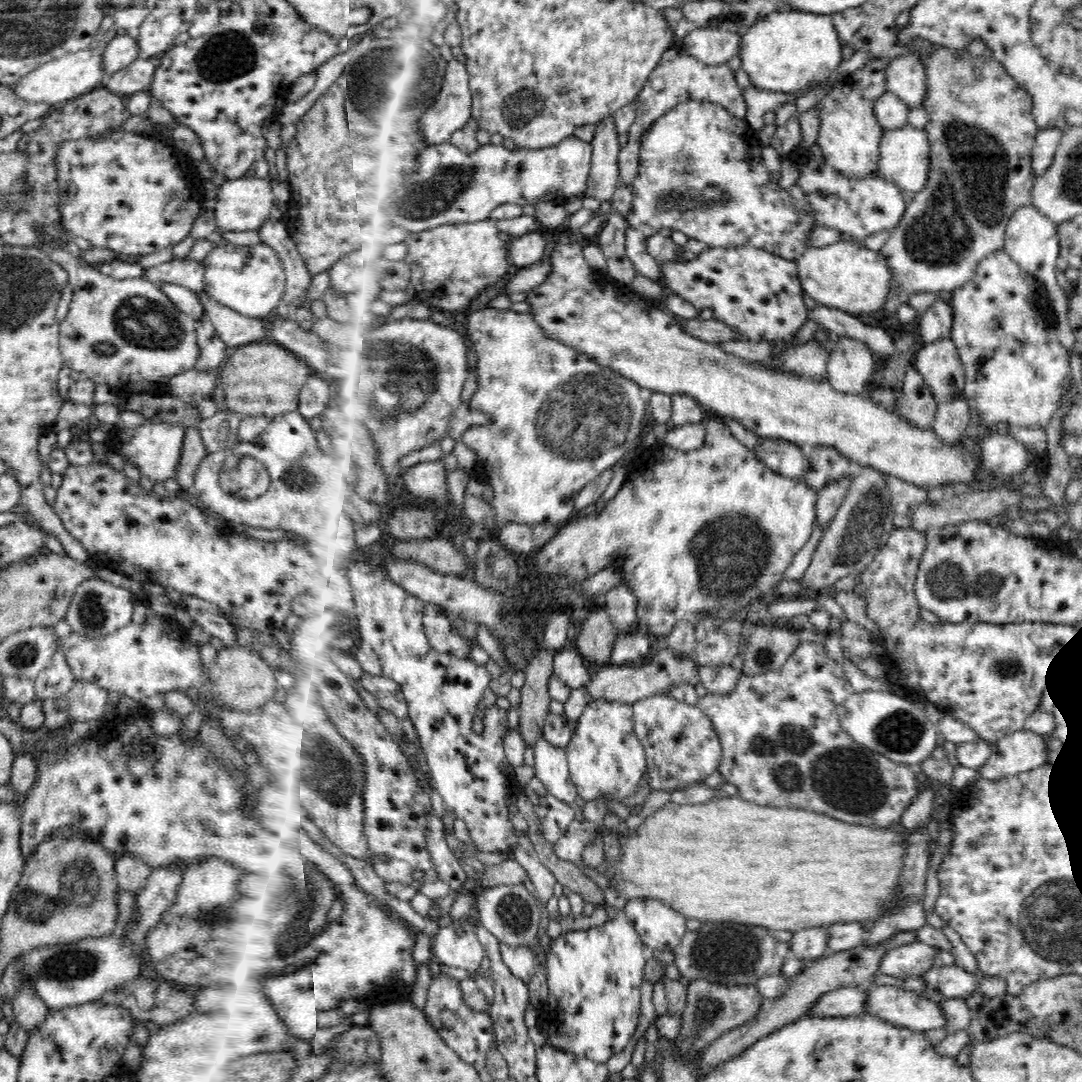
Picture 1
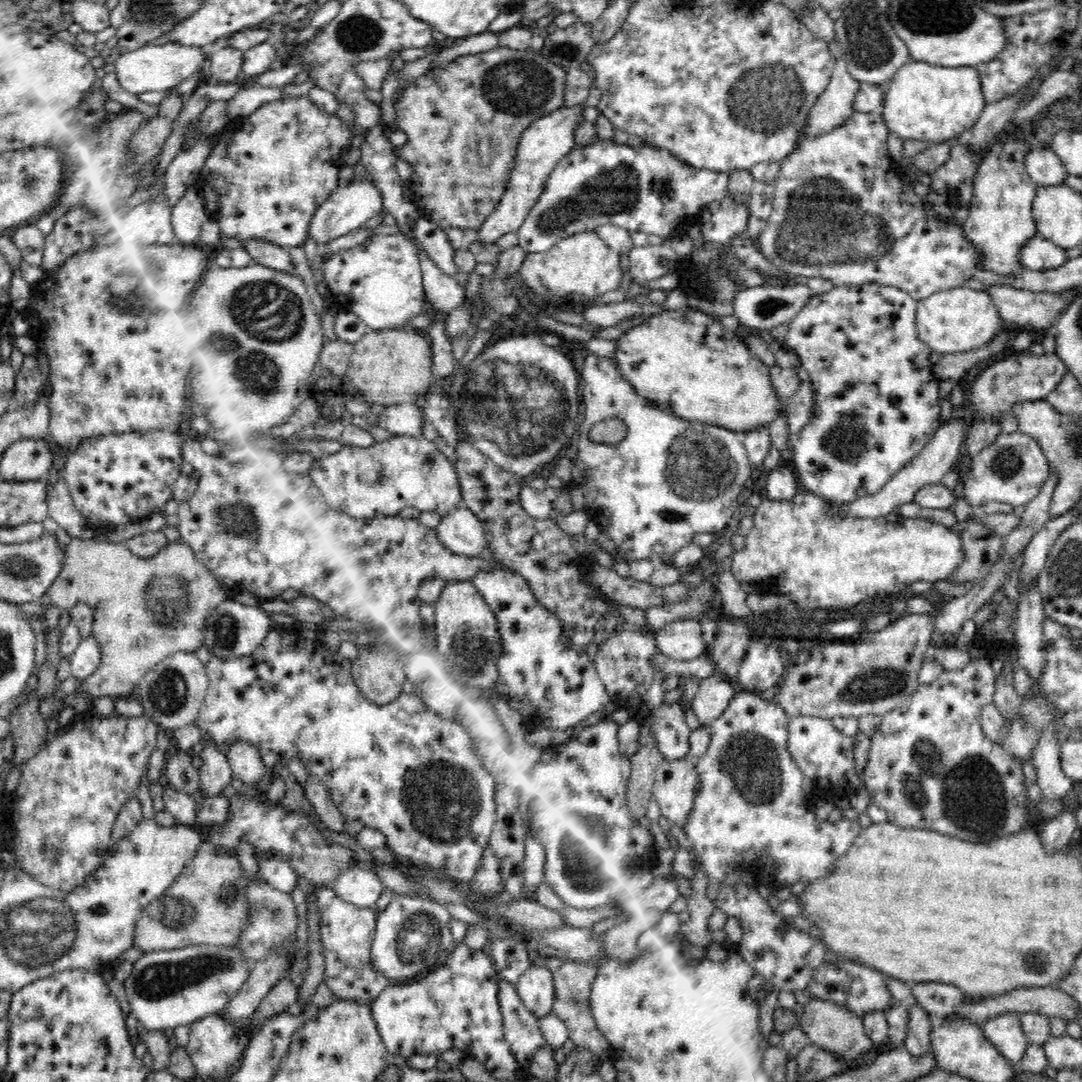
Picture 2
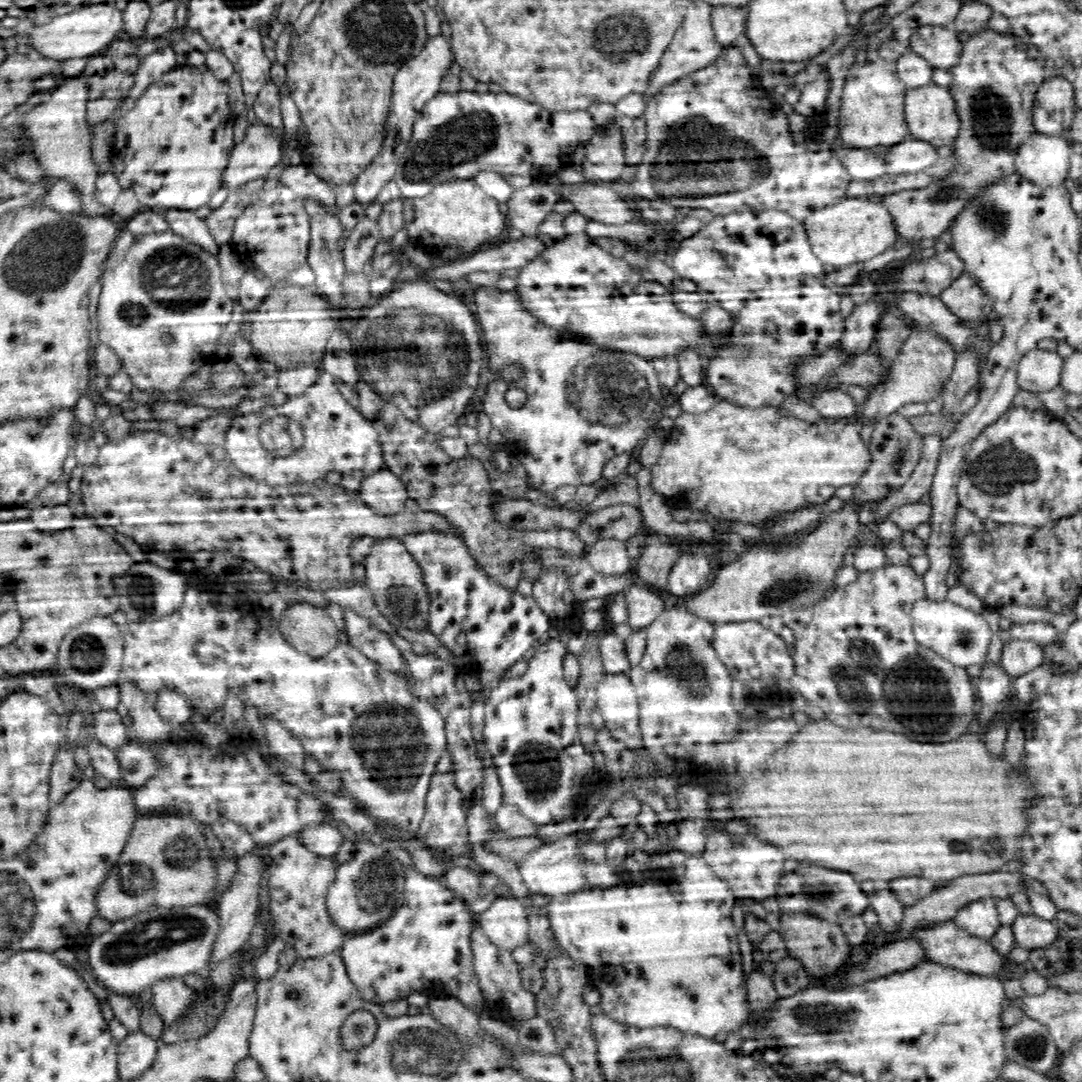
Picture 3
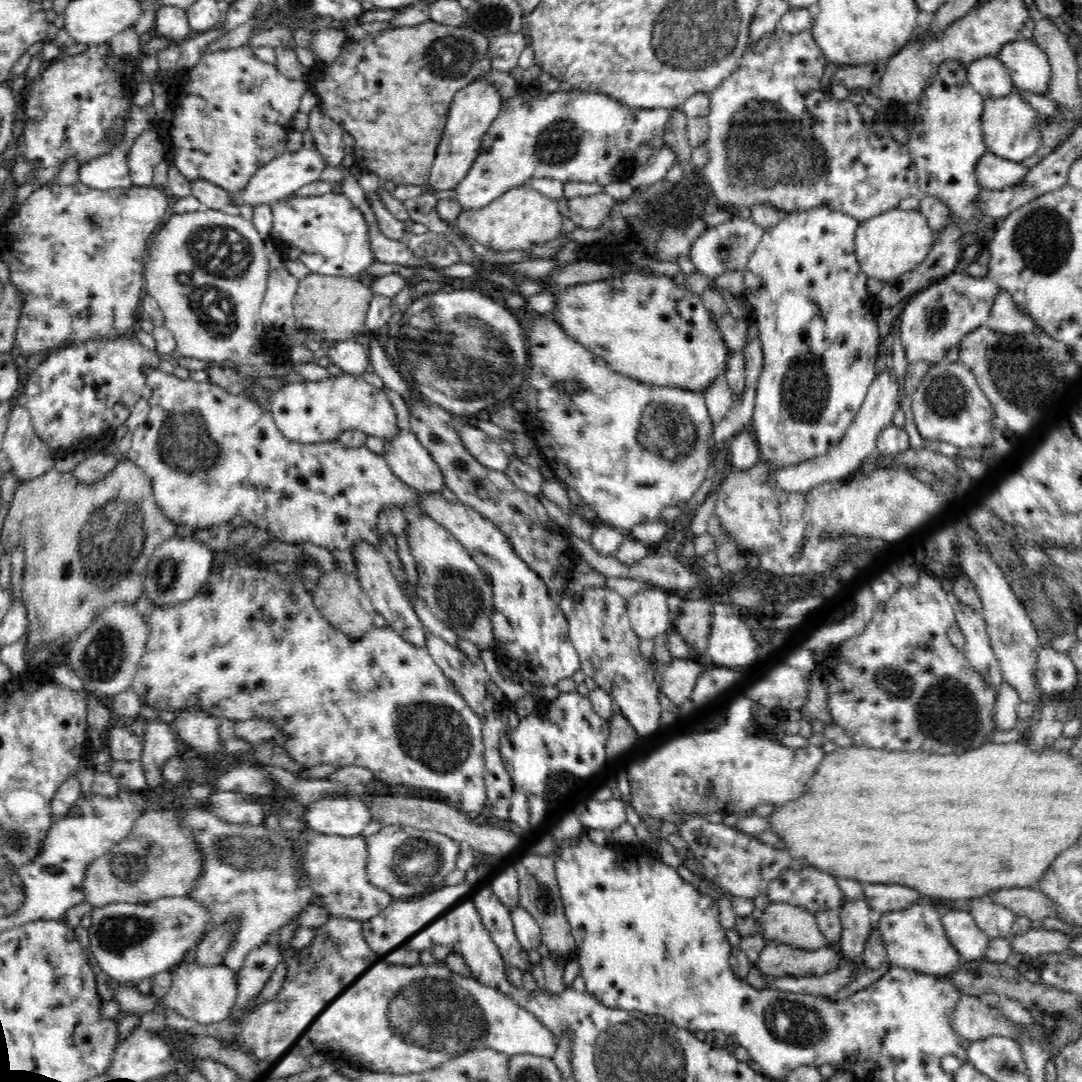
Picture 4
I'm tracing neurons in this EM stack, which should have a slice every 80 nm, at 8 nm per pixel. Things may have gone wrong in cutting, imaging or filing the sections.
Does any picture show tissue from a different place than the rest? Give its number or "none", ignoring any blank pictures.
none

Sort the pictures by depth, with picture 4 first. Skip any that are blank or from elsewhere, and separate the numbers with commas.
4, 2, 3, 1

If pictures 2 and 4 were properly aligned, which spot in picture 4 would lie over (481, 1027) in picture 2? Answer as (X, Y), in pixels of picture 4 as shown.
(464, 932)

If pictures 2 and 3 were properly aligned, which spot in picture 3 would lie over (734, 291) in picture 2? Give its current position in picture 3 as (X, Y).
(615, 220)

